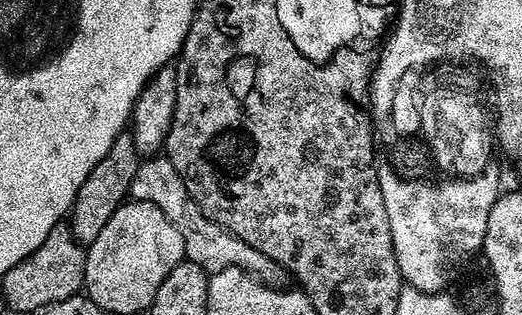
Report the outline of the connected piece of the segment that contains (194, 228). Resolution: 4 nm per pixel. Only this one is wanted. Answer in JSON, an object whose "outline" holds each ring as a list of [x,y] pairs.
{"outline":[[[153,155],[142,160],[129,188],[129,197],[134,201],[146,201],[159,207],[159,211],[163,211],[163,215],[167,215],[167,219],[171,219],[171,223],[175,223],[175,227],[179,227],[179,235],[183,235],[185,260],[199,263],[199,267],[203,267],[205,273],[212,275],[219,271],[227,271],[227,267],[239,267],[245,273],[250,273],[251,276],[262,281],[264,285],[281,287],[286,284],[287,271],[281,264],[275,259],[263,255],[255,247],[243,243],[243,239],[239,239],[234,233],[229,232],[224,225],[209,219],[187,191],[183,179],[175,171],[175,167],[169,162],[168,157]]]}

